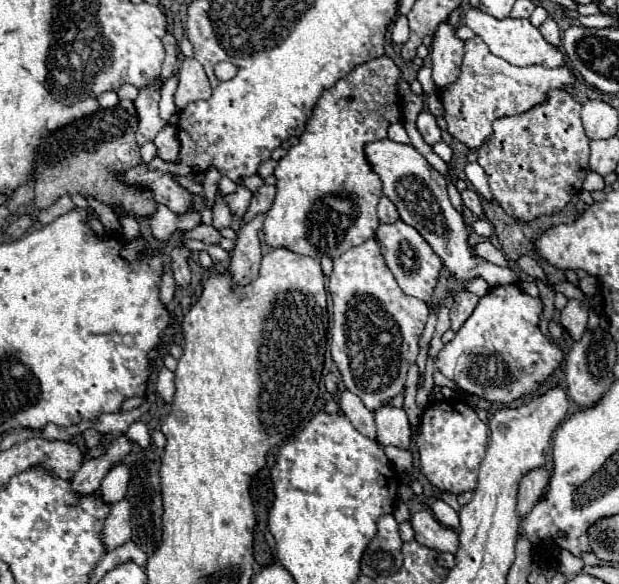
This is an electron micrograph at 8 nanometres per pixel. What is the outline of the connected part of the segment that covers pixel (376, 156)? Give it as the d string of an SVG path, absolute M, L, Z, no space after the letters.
M389 138L377 140L365 146L365 154L373 170L379 174L383 182L383 194L397 206L399 216L405 224L413 226L433 248L433 252L441 258L447 272L461 282L469 282L473 278L485 278L491 286L501 284L515 284L517 272L511 268L501 268L481 260L469 244L469 232L465 226L465 218L461 212L453 208L447 196L447 182L445 178L435 172L429 162L411 146L411 144L397 144Z

